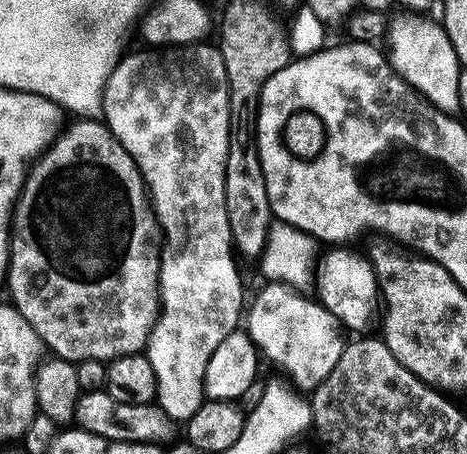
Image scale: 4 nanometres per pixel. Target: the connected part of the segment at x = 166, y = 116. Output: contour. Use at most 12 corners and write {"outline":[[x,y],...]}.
{"outline":[[217,45],[142,48],[102,118],[159,227],[144,353],[176,424],[239,329]]}

